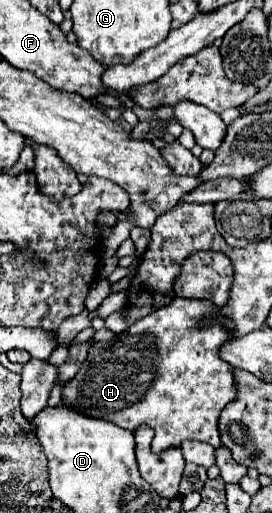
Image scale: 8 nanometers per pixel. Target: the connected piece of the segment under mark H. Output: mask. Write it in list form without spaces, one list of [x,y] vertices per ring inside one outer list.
[[[174,297],[170,305],[166,307],[160,307],[158,311],[138,319],[136,323],[132,323],[128,327],[128,333],[122,331],[118,335],[112,337],[112,341],[100,341],[100,343],[94,343],[90,347],[90,353],[88,353],[88,359],[86,363],[80,367],[80,371],[74,375],[74,379],[64,387],[62,391],[62,399],[72,405],[74,409],[78,411],[84,411],[86,415],[92,415],[92,417],[100,417],[100,419],[106,419],[106,421],[112,421],[116,423],[118,427],[122,429],[134,429],[138,427],[140,423],[148,423],[152,429],[154,429],[154,441],[152,441],[152,451],[154,453],[160,453],[168,447],[178,447],[182,441],[186,439],[196,439],[196,441],[206,441],[210,443],[212,447],[220,447],[220,435],[218,435],[218,417],[222,413],[222,409],[238,395],[238,385],[236,385],[236,379],[234,379],[234,371],[230,367],[230,363],[226,363],[222,357],[220,357],[220,349],[224,343],[228,343],[232,339],[232,329],[228,329],[226,325],[230,323],[230,319],[226,317],[218,317],[218,311],[220,307],[214,307],[214,303],[208,303],[206,299],[182,299],[182,297]]]

